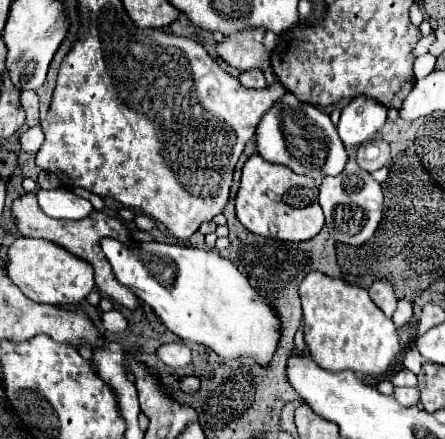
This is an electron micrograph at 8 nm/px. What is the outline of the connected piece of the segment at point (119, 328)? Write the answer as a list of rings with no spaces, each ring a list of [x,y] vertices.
[[[110,310],[102,314],[102,326],[108,334],[122,334],[128,328],[128,322],[118,310]]]

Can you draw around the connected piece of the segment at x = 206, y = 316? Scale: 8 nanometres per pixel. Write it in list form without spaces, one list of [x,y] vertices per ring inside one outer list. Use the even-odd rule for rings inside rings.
[[[102,238],[100,244],[118,282],[152,306],[178,338],[202,344],[226,360],[252,358],[260,368],[270,368],[280,348],[280,316],[230,260],[212,250],[162,242],[136,242],[134,248],[128,248],[118,240]],[[166,268],[176,268],[170,286],[162,282]]]

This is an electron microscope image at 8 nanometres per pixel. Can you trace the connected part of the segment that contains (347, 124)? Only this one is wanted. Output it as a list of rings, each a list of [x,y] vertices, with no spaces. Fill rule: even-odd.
[[[366,96],[354,98],[340,116],[338,136],[346,146],[360,146],[368,142],[386,122],[386,108]]]

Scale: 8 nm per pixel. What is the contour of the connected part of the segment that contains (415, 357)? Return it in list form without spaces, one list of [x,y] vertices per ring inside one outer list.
[[[408,350],[408,352],[404,354],[404,368],[408,368],[410,372],[420,374],[420,366],[422,366],[422,364],[424,364],[424,358],[420,356],[418,350]]]

